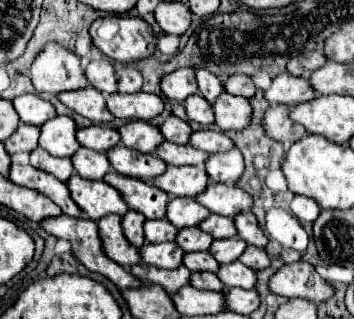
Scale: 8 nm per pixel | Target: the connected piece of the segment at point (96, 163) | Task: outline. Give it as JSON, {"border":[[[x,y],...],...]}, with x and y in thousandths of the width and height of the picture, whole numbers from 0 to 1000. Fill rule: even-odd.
{"border":[[[223,464],[201,489],[201,508],[206,508],[206,527],[218,533],[218,545],[229,558],[251,558],[251,564],[291,564],[291,552],[308,533],[308,502],[297,495],[297,483],[263,476],[251,464]]]}

